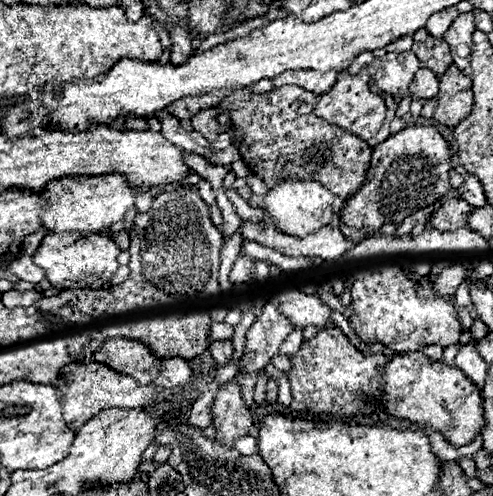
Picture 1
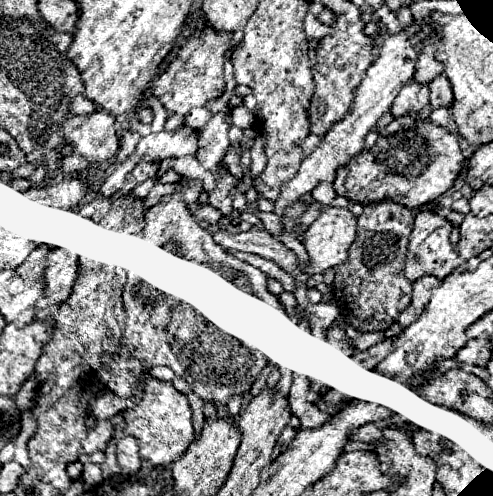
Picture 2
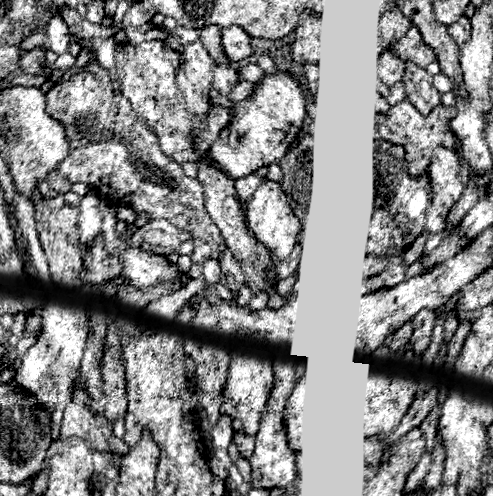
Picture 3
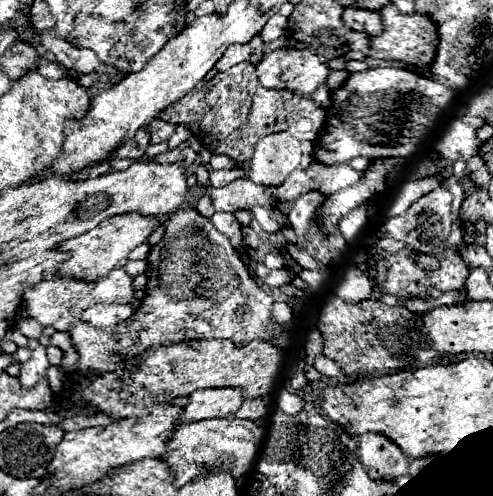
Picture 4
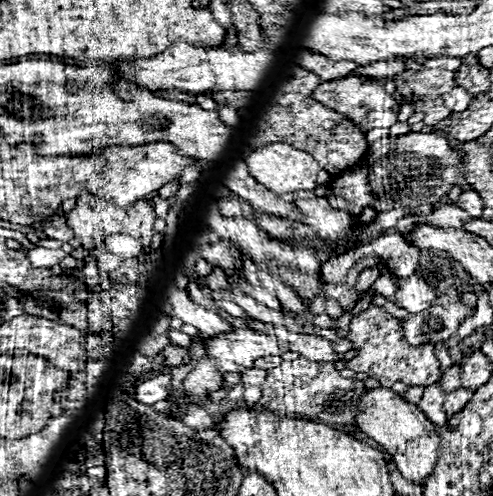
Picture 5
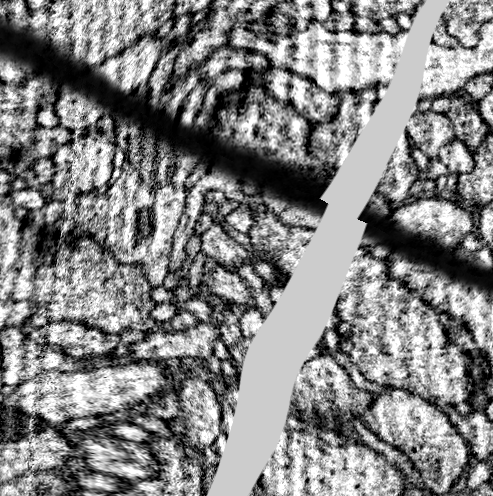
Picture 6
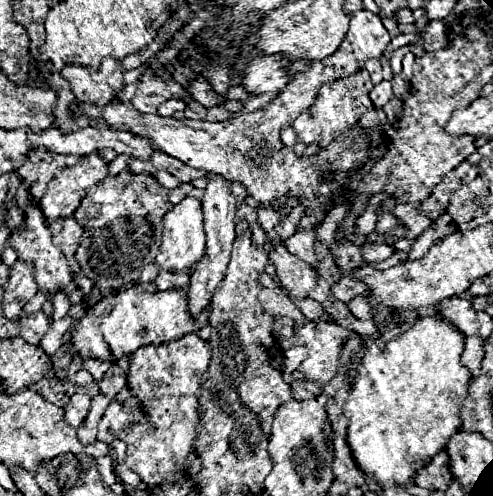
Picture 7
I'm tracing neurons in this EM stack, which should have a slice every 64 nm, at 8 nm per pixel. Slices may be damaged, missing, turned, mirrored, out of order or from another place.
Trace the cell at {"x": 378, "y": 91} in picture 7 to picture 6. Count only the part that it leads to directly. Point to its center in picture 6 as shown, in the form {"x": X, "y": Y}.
{"x": 33, "y": 200}

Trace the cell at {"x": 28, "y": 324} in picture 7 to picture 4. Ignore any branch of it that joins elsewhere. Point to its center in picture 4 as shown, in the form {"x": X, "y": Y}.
{"x": 359, "y": 20}

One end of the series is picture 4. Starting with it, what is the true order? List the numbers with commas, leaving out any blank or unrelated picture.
4, 5, 1, 2, 6, 3, 7

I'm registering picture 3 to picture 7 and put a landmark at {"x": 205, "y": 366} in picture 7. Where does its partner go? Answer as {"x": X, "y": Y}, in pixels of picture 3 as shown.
{"x": 163, "y": 146}

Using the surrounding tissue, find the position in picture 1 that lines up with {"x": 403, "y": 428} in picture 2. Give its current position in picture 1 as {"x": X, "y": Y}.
{"x": 203, "y": 37}

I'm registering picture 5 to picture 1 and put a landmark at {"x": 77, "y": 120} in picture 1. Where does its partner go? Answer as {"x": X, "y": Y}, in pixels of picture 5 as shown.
{"x": 128, "y": 90}

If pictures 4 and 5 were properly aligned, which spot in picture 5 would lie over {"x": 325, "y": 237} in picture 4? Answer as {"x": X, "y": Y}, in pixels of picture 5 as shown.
{"x": 294, "y": 266}

